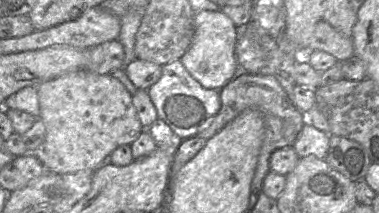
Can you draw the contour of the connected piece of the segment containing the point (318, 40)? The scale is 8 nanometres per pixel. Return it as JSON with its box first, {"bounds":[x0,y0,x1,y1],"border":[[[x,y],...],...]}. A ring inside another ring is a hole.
{"bounds":[307,20,354,61],"border":[[[320,20],[315,25],[307,52],[311,50],[329,53],[338,61],[344,61],[354,56],[352,36],[343,35],[324,20]]]}

